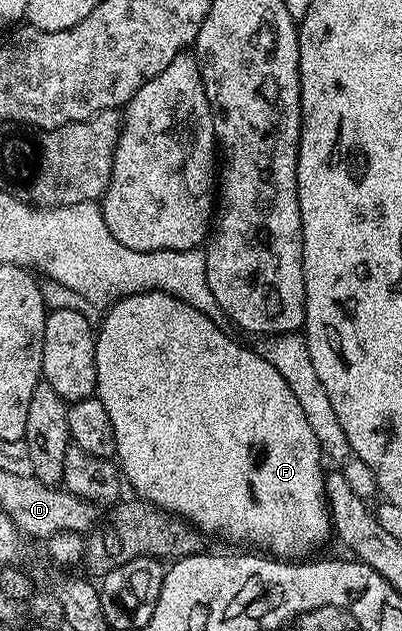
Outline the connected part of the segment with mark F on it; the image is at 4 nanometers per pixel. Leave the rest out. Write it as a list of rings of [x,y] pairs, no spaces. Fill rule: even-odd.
[[[162,291],[135,293],[121,297],[107,306],[96,335],[96,391],[95,396],[106,407],[110,414],[110,423],[114,423],[116,456],[118,468],[123,480],[133,489],[137,498],[151,501],[165,513],[183,518],[189,525],[194,525],[204,535],[213,533],[216,537],[225,537],[228,541],[241,541],[241,546],[251,547],[256,551],[267,551],[277,559],[304,559],[318,548],[332,533],[332,518],[328,515],[328,500],[324,494],[326,469],[320,466],[322,454],[318,439],[314,439],[314,430],[302,411],[302,403],[286,379],[266,363],[266,359],[255,348],[247,349],[239,345],[228,333],[223,333],[216,326],[217,322],[207,317],[198,307],[190,307],[182,299]]]

